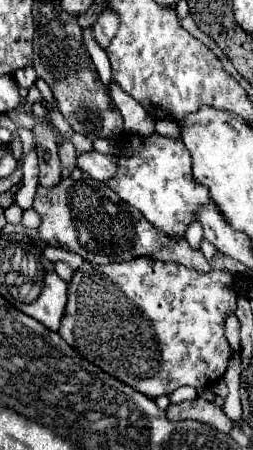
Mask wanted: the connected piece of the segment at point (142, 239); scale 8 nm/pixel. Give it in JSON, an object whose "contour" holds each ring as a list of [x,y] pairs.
{"contour":[[[61,180],[59,186],[47,190],[37,188],[33,210],[41,216],[39,238],[55,248],[65,248],[83,256],[93,264],[111,264],[111,262],[127,262],[139,256],[151,256],[161,262],[177,262],[187,268],[209,272],[211,266],[201,254],[201,250],[191,250],[187,242],[167,242],[159,230],[155,230],[139,210],[119,202],[113,190],[99,180]]]}

